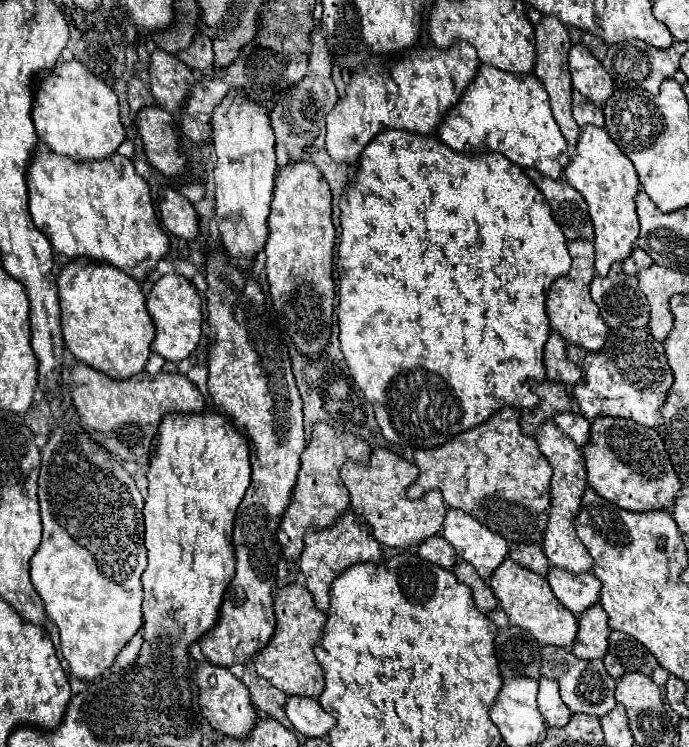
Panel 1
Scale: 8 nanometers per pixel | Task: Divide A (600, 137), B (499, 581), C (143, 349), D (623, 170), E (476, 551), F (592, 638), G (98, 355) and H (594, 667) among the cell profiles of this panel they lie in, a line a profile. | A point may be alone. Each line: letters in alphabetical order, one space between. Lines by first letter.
A D
B
C G
E
F
H

